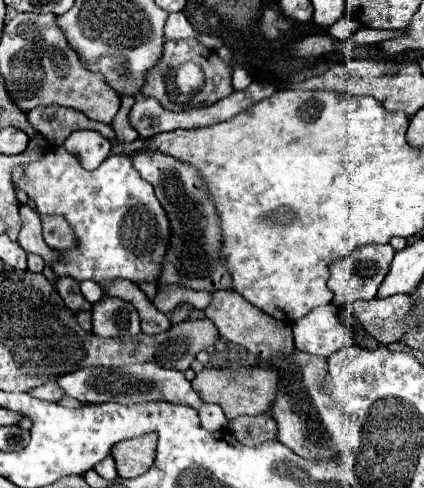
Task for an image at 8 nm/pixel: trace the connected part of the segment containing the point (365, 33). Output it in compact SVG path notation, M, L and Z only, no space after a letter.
M362 27L361 30L357 30L357 34L353 34L351 38L351 44L355 46L369 46L369 44L379 44L383 40L389 40L389 38L396 38L405 33L405 30L375 30L367 27Z

